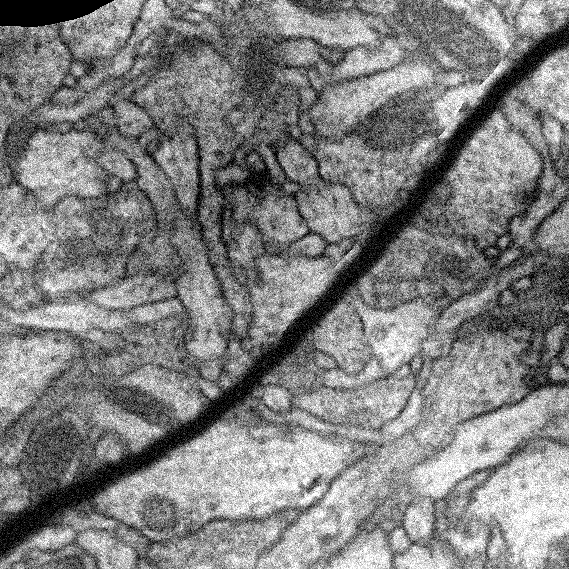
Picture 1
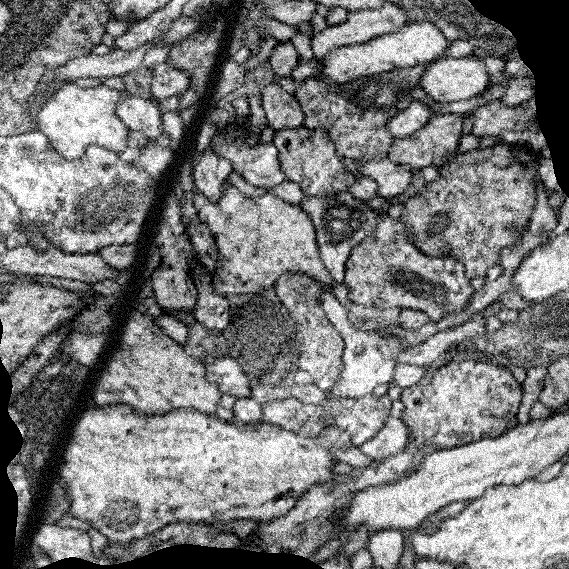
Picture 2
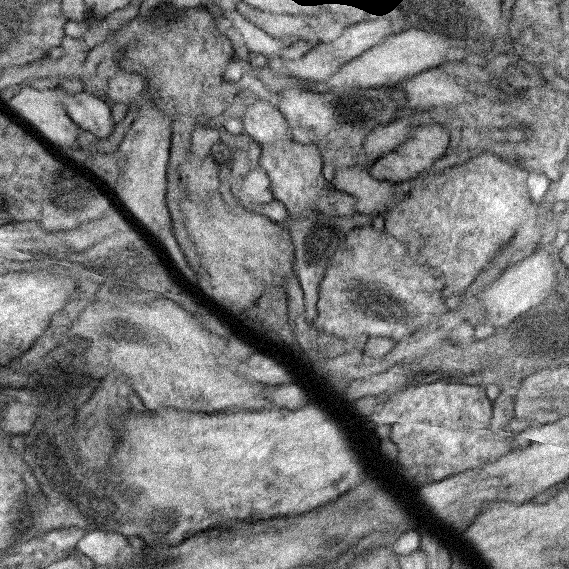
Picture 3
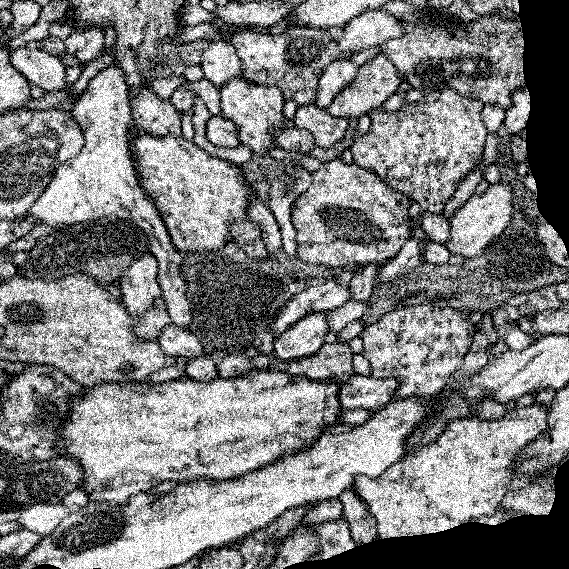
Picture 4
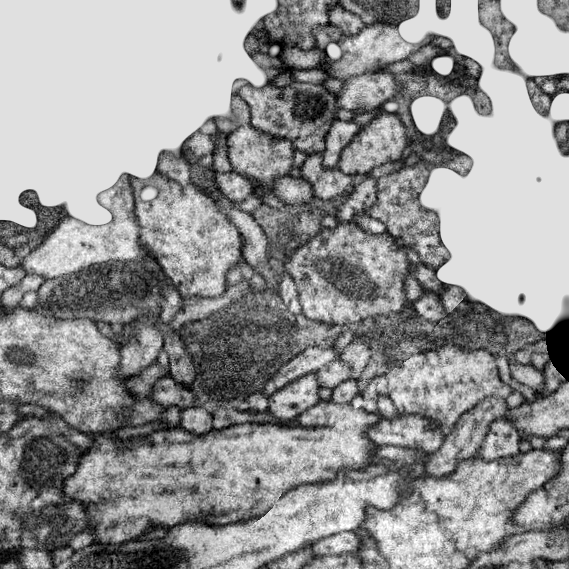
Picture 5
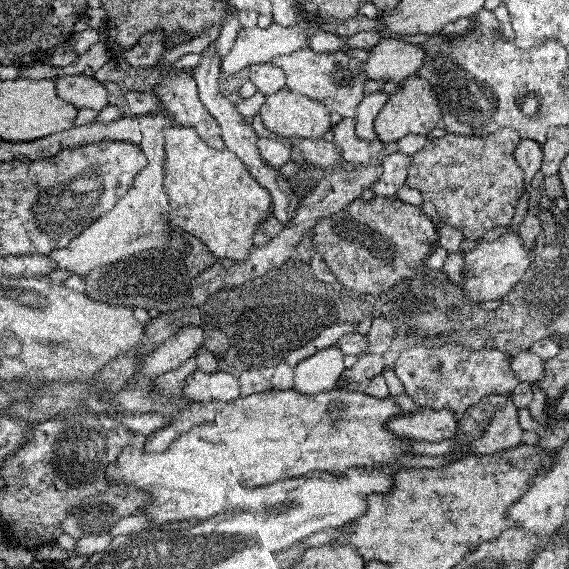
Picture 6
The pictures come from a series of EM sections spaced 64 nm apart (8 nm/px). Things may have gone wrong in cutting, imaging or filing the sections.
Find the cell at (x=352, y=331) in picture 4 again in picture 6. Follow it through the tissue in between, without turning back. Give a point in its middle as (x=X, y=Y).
(x=368, y=368)

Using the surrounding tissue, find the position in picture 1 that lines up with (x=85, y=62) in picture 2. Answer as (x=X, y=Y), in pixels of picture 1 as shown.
(x=52, y=107)

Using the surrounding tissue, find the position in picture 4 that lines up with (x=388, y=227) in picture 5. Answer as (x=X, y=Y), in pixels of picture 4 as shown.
(x=381, y=169)

